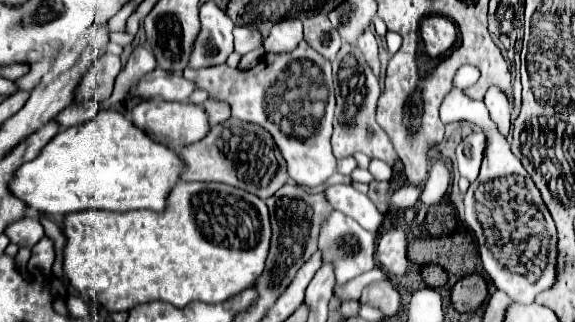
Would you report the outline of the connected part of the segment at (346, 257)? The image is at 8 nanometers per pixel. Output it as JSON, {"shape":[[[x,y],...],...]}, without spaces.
{"shape":[[[339,211],[331,213],[327,223],[323,223],[323,231],[321,231],[321,237],[319,237],[319,249],[323,251],[323,261],[325,263],[327,261],[335,263],[335,275],[337,275],[339,285],[345,285],[353,277],[376,267],[374,260],[375,235],[371,235],[369,231],[359,227],[359,223],[355,223],[351,217],[343,215]]]}

